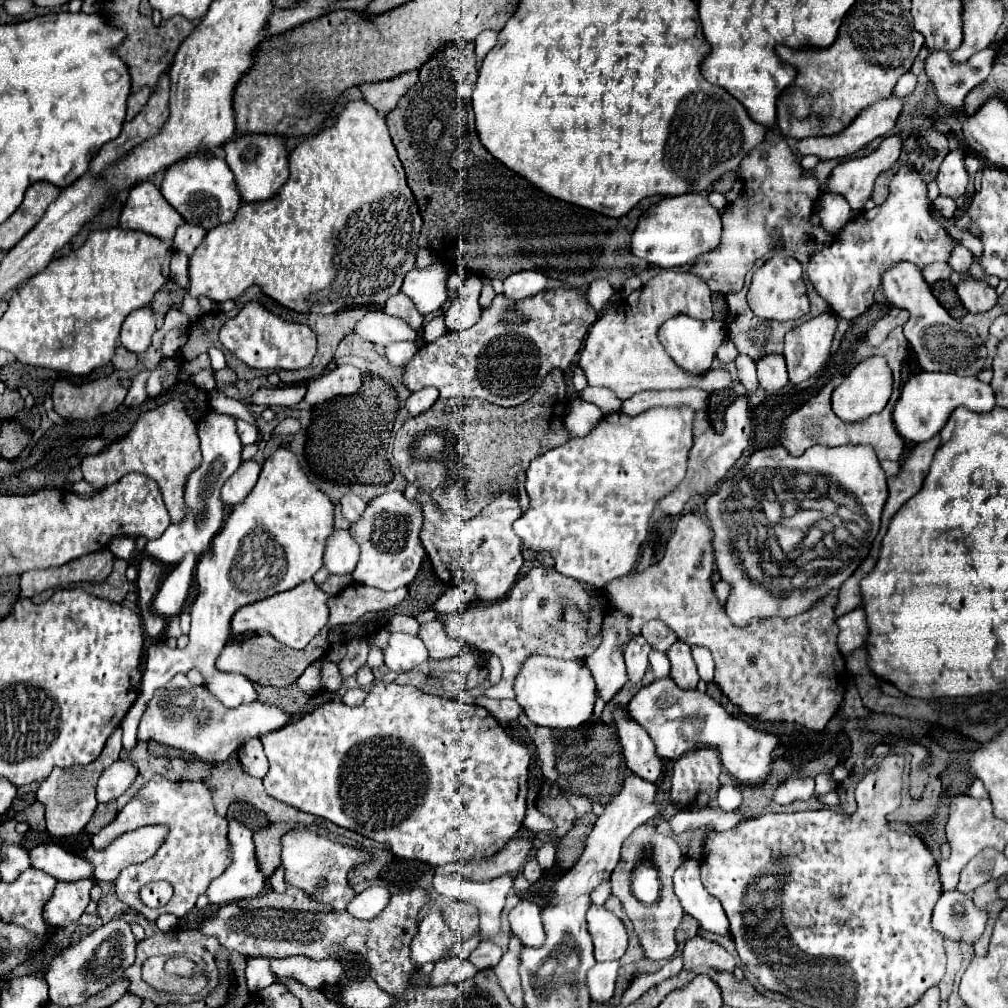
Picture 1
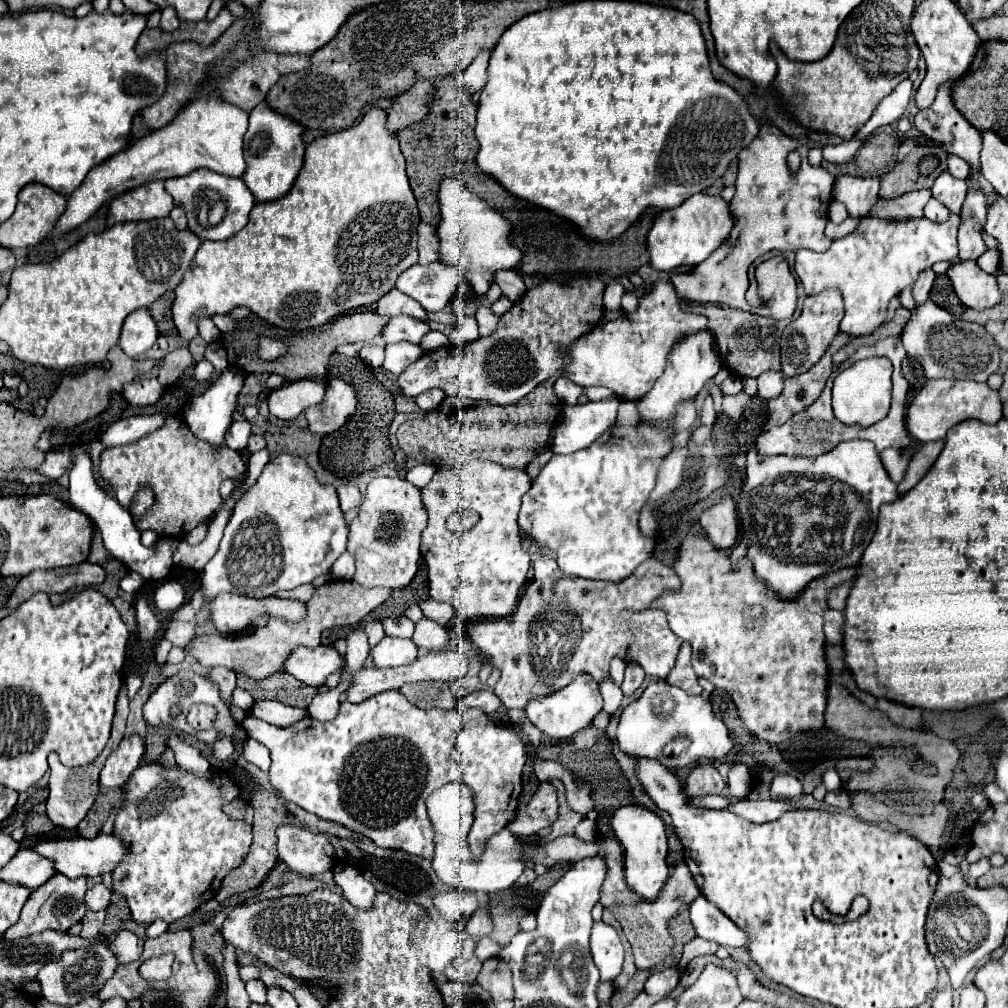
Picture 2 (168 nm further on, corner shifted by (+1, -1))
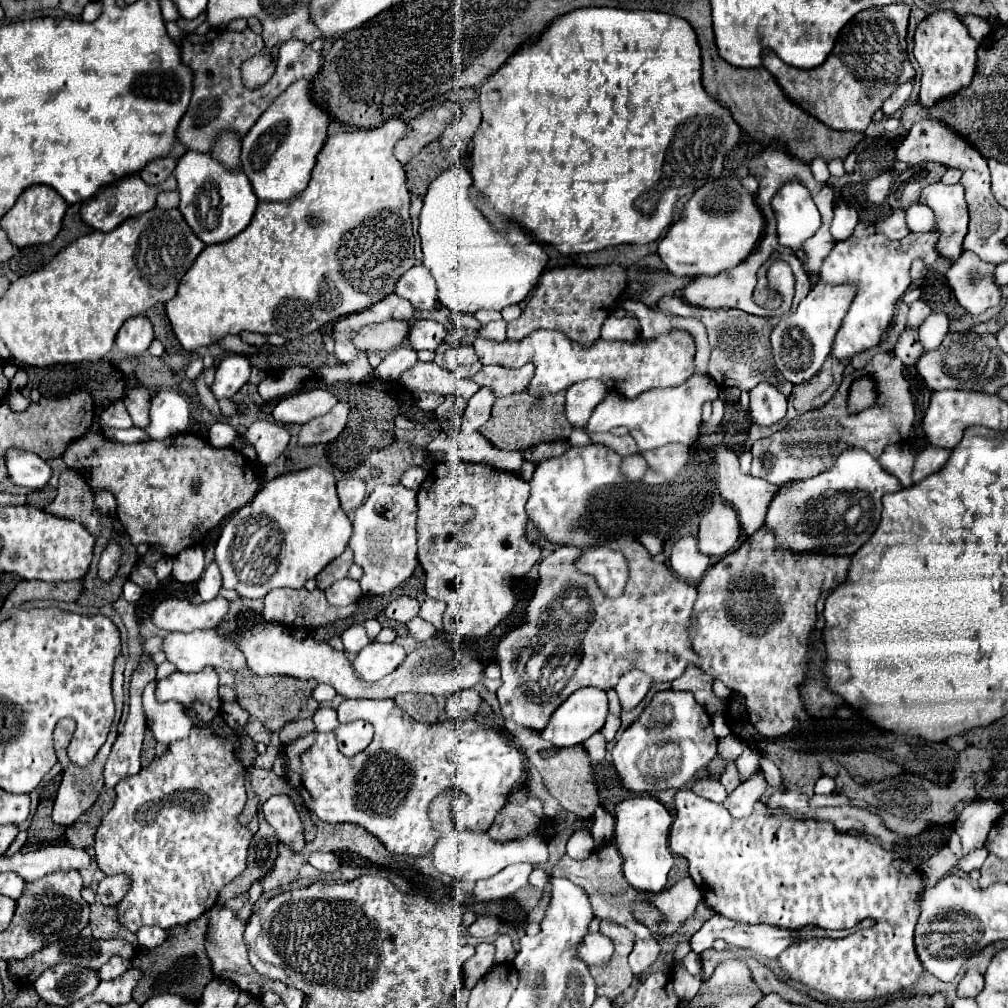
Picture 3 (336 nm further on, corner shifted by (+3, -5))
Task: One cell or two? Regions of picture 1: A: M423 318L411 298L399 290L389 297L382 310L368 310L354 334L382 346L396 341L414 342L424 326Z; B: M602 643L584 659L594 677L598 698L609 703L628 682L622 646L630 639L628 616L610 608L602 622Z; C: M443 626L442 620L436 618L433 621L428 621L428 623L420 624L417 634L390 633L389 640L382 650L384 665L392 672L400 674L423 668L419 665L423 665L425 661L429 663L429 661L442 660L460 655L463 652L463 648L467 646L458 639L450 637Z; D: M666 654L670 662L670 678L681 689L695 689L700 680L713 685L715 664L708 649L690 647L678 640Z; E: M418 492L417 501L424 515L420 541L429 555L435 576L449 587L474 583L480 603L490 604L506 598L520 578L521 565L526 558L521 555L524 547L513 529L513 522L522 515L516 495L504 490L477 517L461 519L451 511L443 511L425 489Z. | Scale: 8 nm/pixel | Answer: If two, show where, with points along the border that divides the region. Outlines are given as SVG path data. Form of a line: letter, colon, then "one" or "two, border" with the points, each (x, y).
A: two, border (382, 311), (402, 318), (418, 332)
B: one
C: two, border (416, 635), (424, 644), (429, 660)
D: two, border (692, 647), (690, 652), (700, 679)
E: one

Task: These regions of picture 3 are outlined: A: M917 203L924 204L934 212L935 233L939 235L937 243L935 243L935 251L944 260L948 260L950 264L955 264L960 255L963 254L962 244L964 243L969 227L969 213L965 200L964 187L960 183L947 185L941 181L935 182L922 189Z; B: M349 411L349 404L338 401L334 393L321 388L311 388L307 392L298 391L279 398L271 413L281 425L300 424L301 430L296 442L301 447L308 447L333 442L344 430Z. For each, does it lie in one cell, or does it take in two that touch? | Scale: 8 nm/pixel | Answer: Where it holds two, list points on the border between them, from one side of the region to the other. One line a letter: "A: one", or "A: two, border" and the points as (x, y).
A: one
B: two, border (339, 401), (323, 415), (314, 417), (301, 425)

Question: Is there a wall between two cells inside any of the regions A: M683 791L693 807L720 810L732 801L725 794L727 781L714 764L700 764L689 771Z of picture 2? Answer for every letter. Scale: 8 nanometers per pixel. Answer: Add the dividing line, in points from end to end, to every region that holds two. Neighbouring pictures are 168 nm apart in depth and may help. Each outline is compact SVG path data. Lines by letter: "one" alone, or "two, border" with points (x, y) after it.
A: two, border (723, 795), (705, 794), (689, 797)

